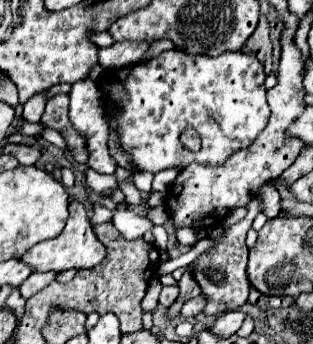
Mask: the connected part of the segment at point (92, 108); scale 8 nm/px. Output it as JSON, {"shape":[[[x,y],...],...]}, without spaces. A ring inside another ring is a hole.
{"shape":[[[86,78],[82,82],[74,82],[72,90],[70,90],[70,122],[72,126],[84,136],[86,140],[86,150],[88,150],[88,166],[100,174],[114,174],[116,170],[116,160],[110,156],[108,152],[108,136],[110,136],[110,126],[106,122],[104,112],[100,112],[102,108],[102,98],[98,96],[100,90],[96,86],[94,80]]]}

